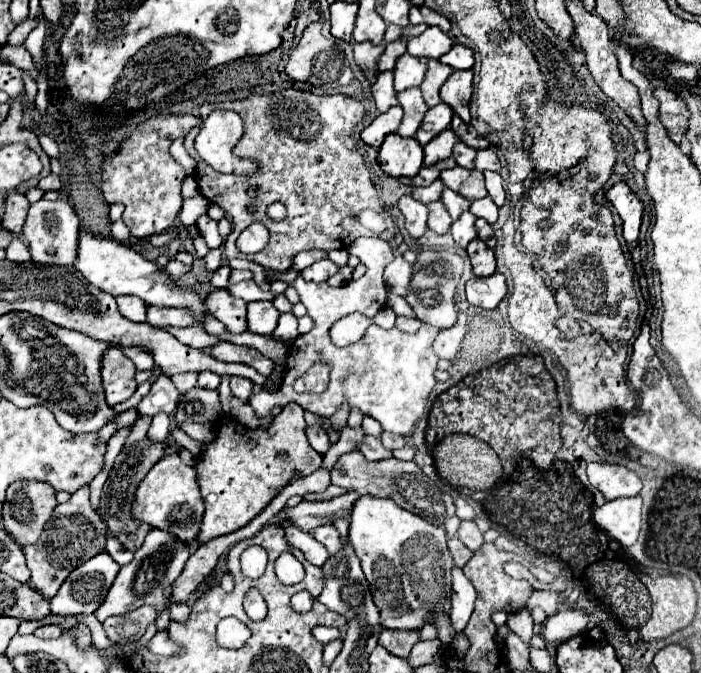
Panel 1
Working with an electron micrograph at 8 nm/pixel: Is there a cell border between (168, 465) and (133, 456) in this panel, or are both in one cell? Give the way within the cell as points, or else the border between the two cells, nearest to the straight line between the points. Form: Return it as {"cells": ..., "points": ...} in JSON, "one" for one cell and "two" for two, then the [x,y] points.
{"cells":"two","points":[[152,527],[146,522],[139,520],[133,514],[133,502],[135,501],[135,492],[137,492],[137,488],[143,481],[143,478],[166,454]]}

